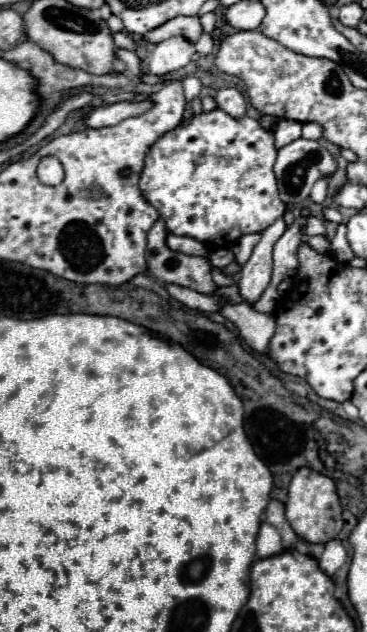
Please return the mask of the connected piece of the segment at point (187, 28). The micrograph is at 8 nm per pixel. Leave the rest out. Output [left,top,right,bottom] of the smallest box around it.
[144,17,202,43]

